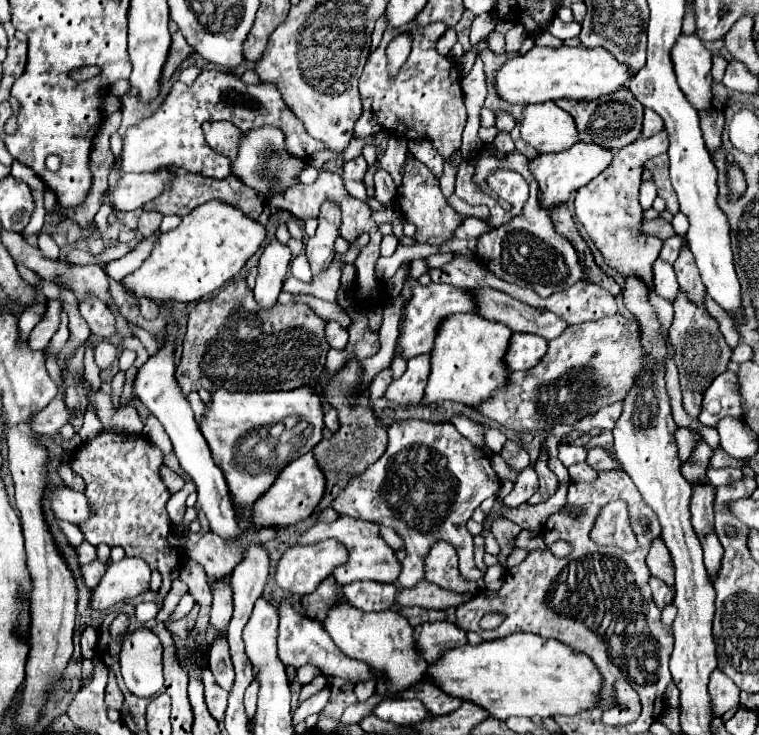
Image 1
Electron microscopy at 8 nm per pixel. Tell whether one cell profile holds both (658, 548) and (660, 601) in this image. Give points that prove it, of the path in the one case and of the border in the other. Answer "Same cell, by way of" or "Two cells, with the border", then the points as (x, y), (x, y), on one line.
Two cells, with the border (651, 577), (656, 577), (659, 578), (661, 581), (664, 581), (674, 591)

